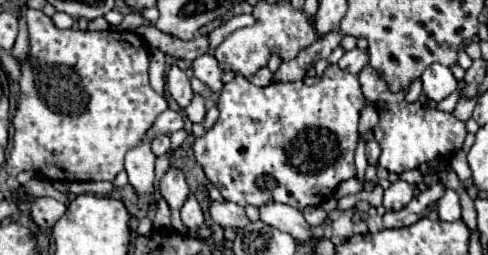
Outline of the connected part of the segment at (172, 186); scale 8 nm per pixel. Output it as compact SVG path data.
M169 167L159 181L159 193L167 199L171 207L171 227L179 231L181 235L185 235L185 225L179 217L179 209L185 203L185 197L189 195L189 187L187 187L183 171L177 167Z

